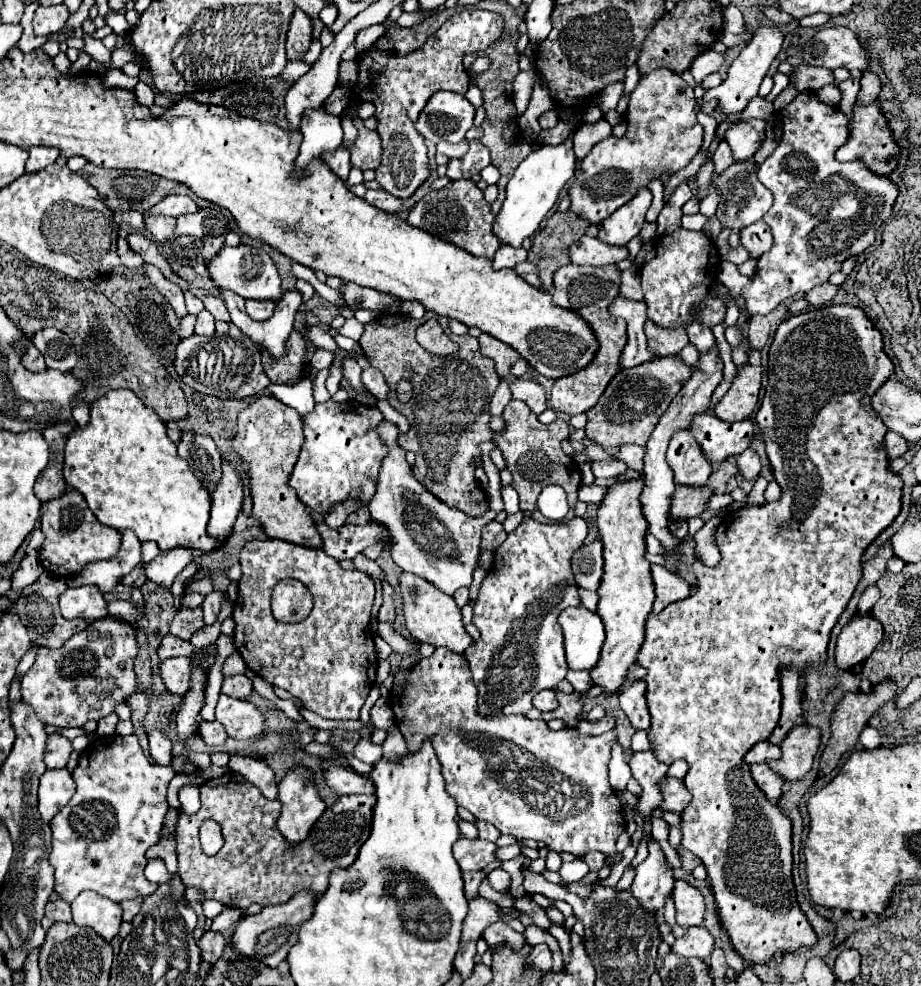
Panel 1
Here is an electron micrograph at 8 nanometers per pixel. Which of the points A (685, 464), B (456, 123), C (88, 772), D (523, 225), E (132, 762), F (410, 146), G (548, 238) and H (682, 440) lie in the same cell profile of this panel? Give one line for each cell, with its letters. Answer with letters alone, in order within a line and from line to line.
A H
B
C E
D
F
G

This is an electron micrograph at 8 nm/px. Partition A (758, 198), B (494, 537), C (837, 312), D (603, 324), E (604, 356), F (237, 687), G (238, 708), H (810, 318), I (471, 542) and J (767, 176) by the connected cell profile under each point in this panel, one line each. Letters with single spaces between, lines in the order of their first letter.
A
B
C H
D E
F
G
I
J

